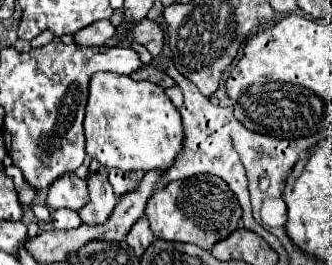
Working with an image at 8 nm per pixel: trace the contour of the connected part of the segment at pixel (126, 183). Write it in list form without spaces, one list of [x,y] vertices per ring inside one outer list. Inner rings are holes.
[[[118,168],[110,170],[110,184],[112,184],[118,198],[124,196],[126,192],[134,190],[142,178],[144,178],[144,172],[124,172]]]

